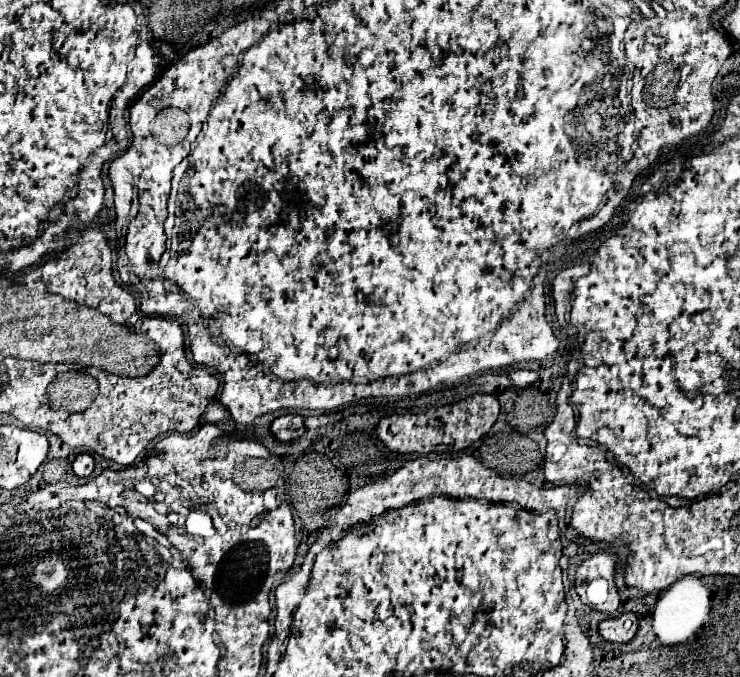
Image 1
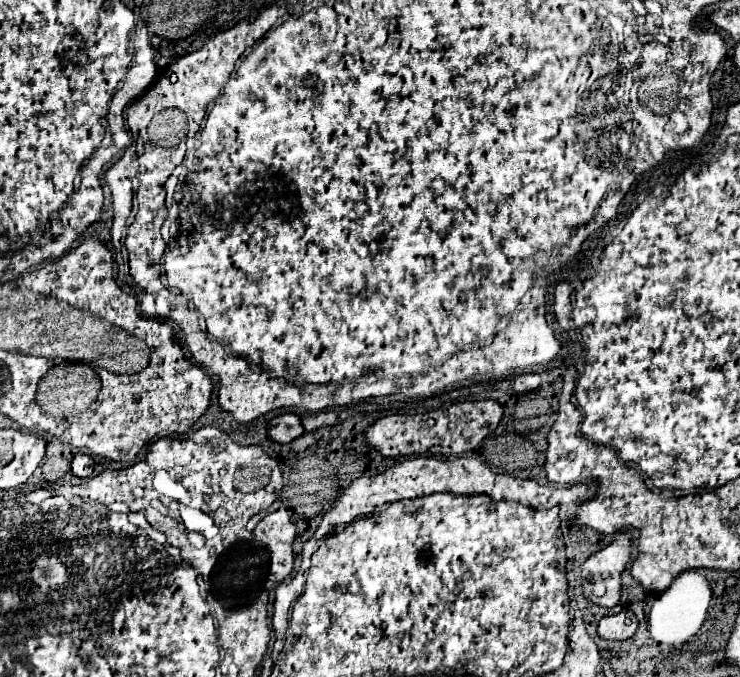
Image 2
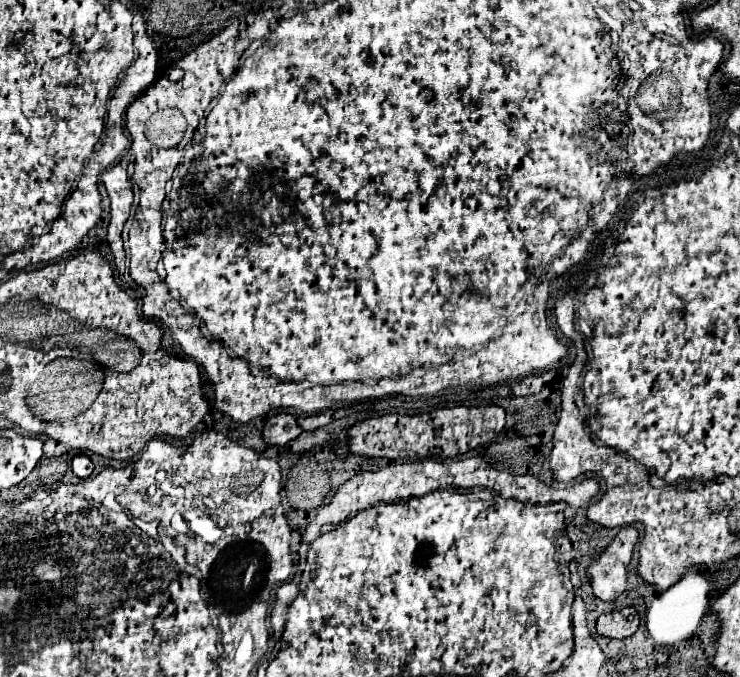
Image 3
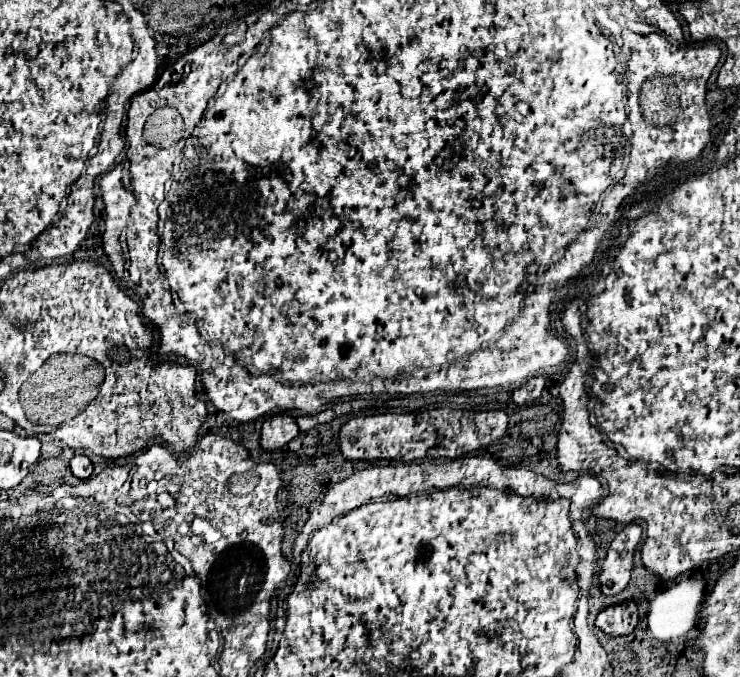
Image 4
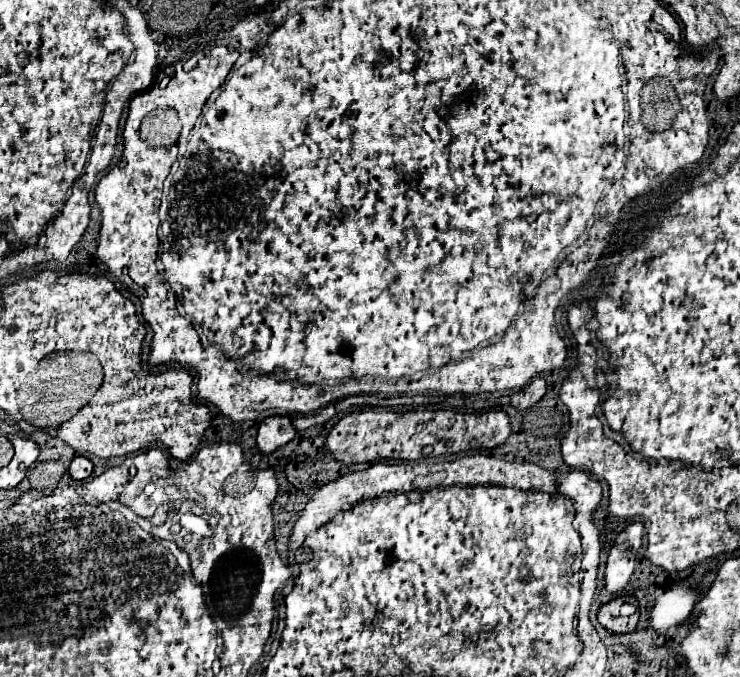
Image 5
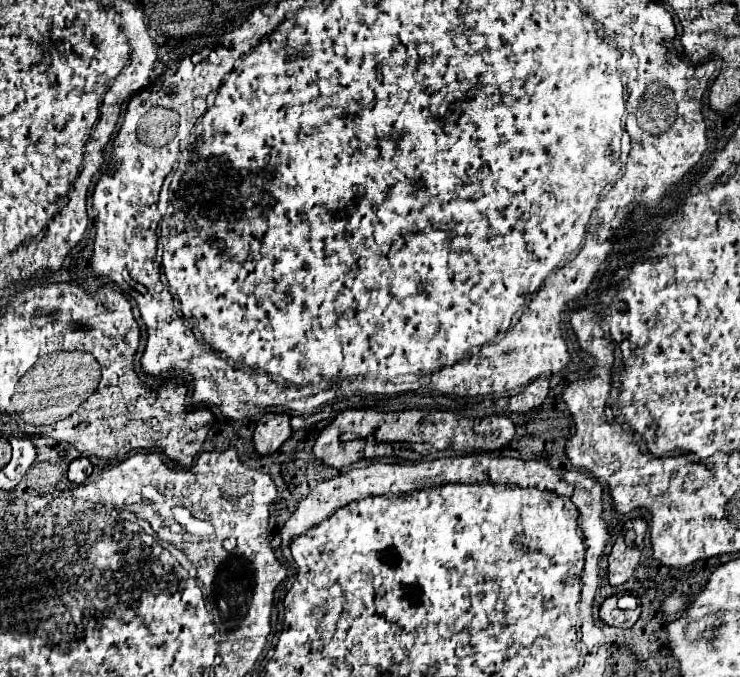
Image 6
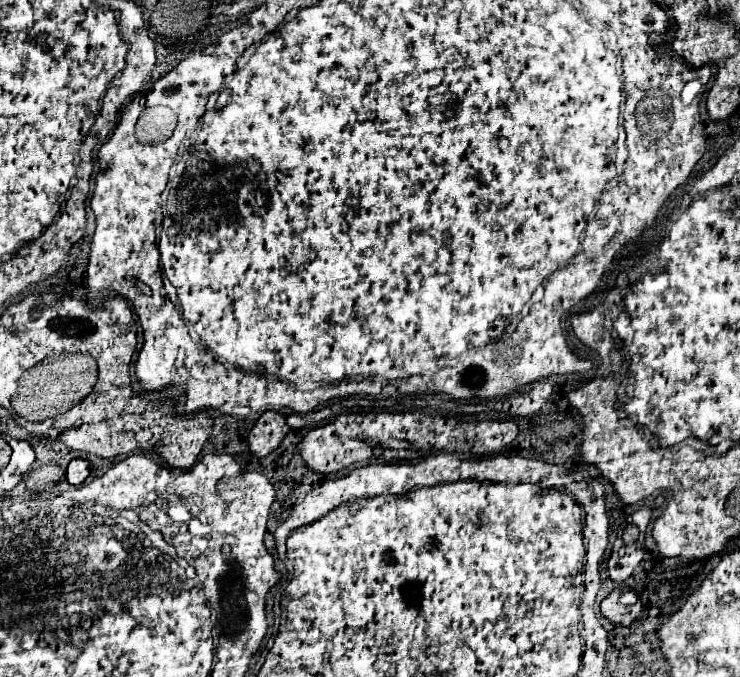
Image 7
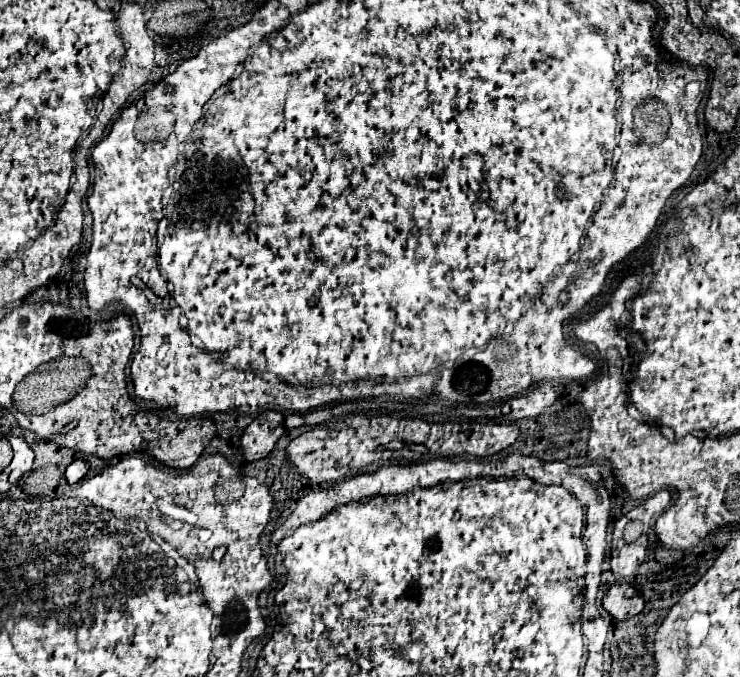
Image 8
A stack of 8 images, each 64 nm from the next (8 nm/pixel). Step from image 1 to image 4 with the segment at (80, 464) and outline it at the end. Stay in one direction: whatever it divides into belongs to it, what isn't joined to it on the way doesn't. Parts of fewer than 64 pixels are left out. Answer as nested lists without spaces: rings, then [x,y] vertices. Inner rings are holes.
[[[78,454],[70,460],[70,468],[72,468],[72,474],[80,480],[84,480],[92,474],[92,462],[88,456],[82,456],[82,454]]]

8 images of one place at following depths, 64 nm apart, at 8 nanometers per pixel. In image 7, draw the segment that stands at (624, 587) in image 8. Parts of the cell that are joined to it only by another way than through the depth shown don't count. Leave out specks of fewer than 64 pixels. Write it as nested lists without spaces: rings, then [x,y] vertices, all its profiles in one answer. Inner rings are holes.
[[[612,590],[612,592],[602,600],[600,610],[602,610],[602,614],[604,614],[610,622],[628,626],[628,624],[632,624],[632,622],[640,616],[640,612],[642,612],[642,604],[636,602],[636,604],[632,604],[632,606],[624,606],[624,604],[618,602],[620,594],[622,594],[620,590]]]

